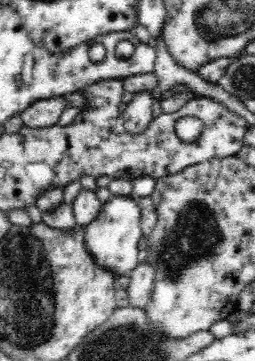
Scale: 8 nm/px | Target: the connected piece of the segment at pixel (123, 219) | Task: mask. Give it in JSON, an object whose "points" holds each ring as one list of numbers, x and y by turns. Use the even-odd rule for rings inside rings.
{"points":[[114,195,103,203,99,216,82,227,81,237,85,250,97,268,105,269,105,272,113,273,113,277,118,278,131,272,140,263,139,238,143,235,140,218,139,205,133,196]]}

